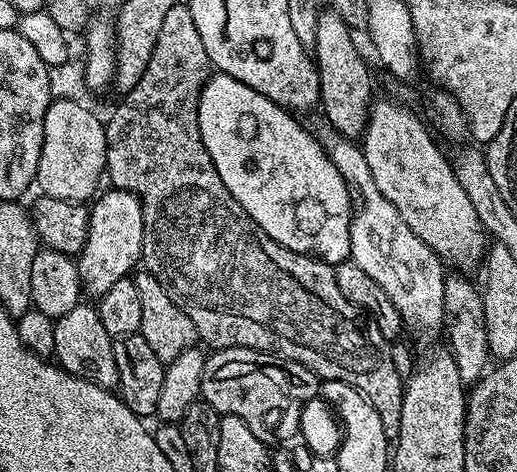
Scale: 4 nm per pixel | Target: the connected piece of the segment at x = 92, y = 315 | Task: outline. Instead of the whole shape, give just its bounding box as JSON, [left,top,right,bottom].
[53,303,119,390]

